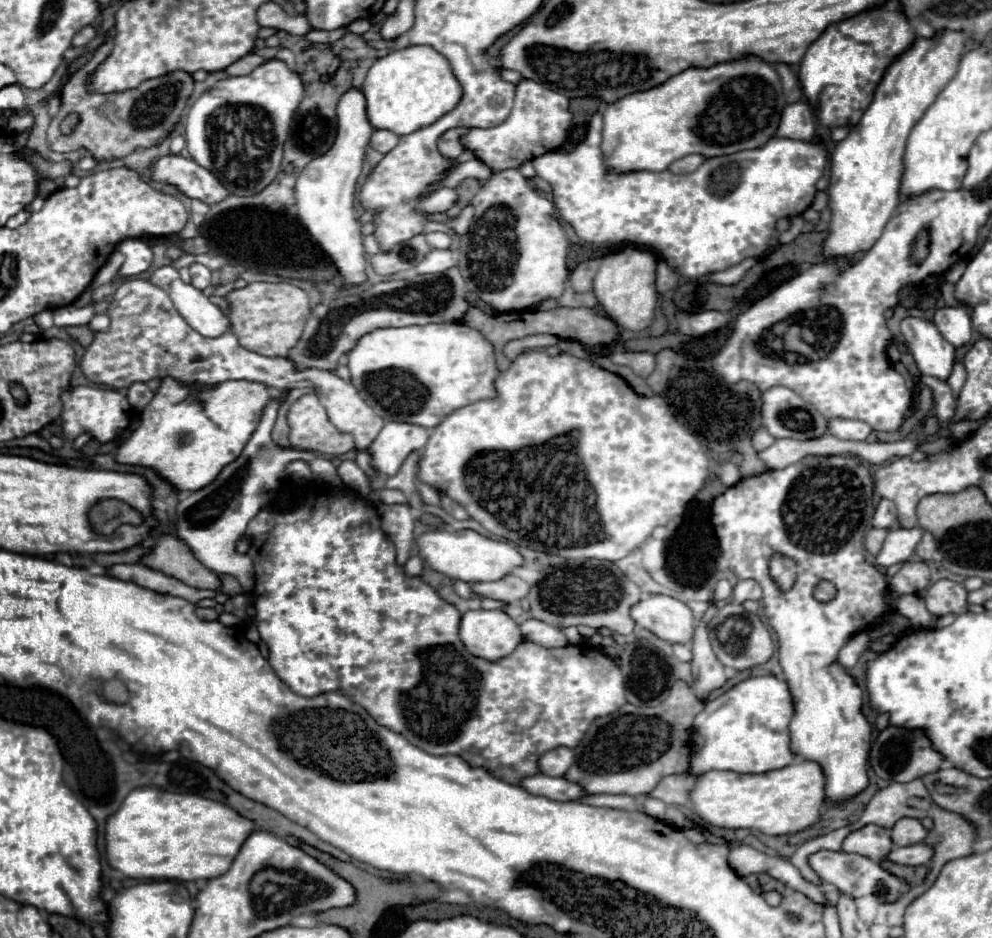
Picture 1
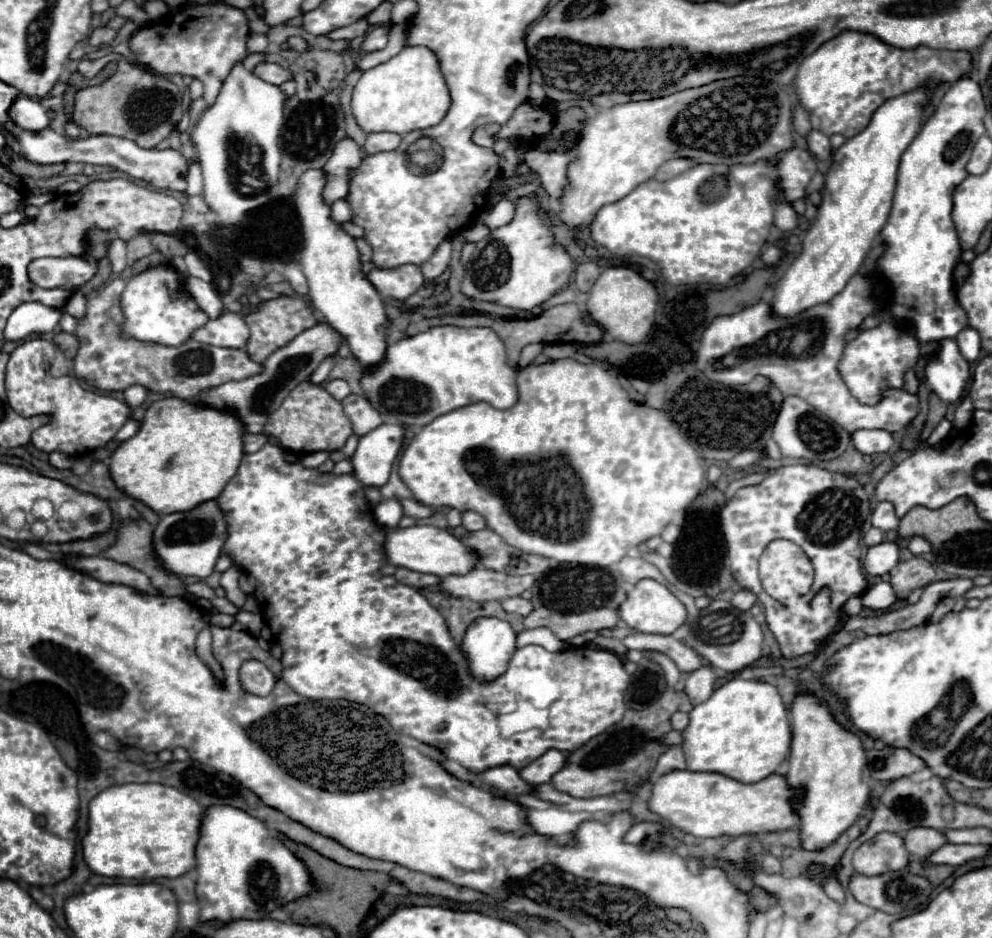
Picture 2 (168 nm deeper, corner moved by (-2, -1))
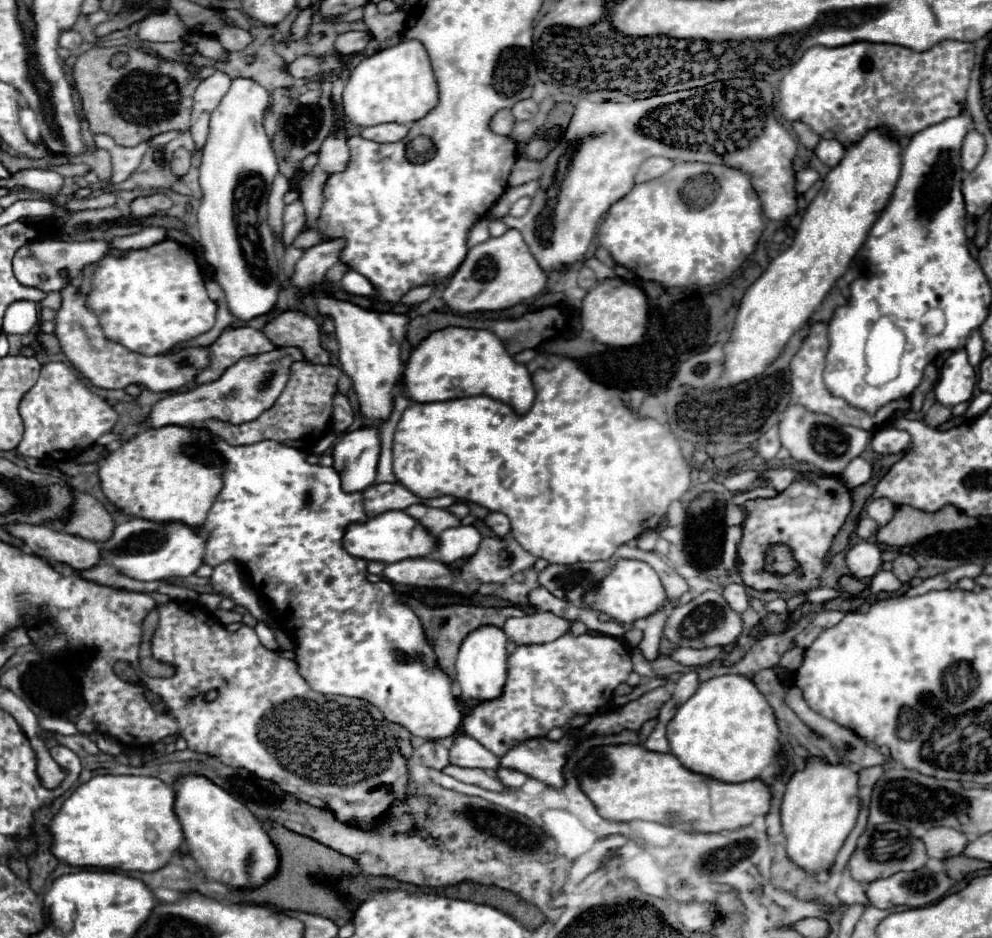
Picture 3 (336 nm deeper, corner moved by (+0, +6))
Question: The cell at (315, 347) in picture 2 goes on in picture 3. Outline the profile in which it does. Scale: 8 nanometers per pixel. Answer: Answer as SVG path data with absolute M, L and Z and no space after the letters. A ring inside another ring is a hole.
M275 348L273 352L259 354L259 356L247 356L241 358L237 364L225 370L225 374L211 384L203 384L197 388L191 388L189 392L173 394L163 400L159 400L145 422L141 422L141 428L163 428L163 426L199 426L205 424L209 418L225 420L231 424L243 424L259 418L267 408L275 404L279 394L283 392L291 362L303 360L301 350L297 348Z

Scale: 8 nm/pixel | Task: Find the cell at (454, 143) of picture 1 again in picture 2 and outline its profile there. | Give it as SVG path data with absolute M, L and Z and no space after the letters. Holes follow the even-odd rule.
M483 125L473 133L473 143L481 145L481 147L493 147L495 141L491 139L491 135L497 131L499 131L499 125Z

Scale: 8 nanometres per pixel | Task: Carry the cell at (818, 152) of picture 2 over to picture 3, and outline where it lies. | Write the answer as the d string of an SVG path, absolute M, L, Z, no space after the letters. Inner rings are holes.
M821 140L819 146L817 146L817 150L815 150L815 154L817 154L817 158L819 158L825 166L835 168L835 166L841 162L841 158L843 158L845 148L843 148L843 144L837 142L837 140Z

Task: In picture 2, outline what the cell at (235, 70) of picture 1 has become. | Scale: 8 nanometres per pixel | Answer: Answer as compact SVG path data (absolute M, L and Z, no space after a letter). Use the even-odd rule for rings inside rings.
M259 63L255 69L253 69L253 73L259 77L259 79L263 79L263 81L269 81L269 83L273 83L273 85L283 85L285 81L289 81L291 77L293 77L293 73L289 71L289 69L283 69L283 67L279 67L279 65L275 65L275 63Z

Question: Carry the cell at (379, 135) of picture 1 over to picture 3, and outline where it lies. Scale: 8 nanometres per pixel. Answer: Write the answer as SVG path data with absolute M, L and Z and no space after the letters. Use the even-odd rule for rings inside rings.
M379 124L379 126L371 126L371 128L363 128L361 136L373 142L399 142L407 136L409 128L403 124Z

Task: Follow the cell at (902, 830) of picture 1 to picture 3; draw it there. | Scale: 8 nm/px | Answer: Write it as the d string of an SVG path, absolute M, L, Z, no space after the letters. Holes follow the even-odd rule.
M931 828L923 838L923 844L927 846L929 858L935 860L947 860L953 856L961 856L965 846L971 842L971 836L957 832L953 828Z

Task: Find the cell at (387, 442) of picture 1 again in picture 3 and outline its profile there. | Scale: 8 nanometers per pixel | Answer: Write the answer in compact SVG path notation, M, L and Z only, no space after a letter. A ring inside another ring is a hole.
M359 428L343 434L333 446L333 468L339 472L343 492L363 492L375 482L379 462L377 428Z

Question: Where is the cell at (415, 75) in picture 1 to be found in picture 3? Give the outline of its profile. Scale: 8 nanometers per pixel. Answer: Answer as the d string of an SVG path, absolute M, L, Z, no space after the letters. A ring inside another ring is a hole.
M403 40L393 48L363 58L343 90L343 114L349 122L367 128L385 122L411 124L437 106L437 82L419 40Z

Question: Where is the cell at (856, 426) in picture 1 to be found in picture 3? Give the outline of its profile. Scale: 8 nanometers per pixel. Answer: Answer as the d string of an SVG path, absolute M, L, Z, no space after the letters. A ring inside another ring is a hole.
M887 428L879 430L873 436L871 442L873 450L879 454L899 454L899 452L909 452L911 450L911 436L903 430L897 428Z

